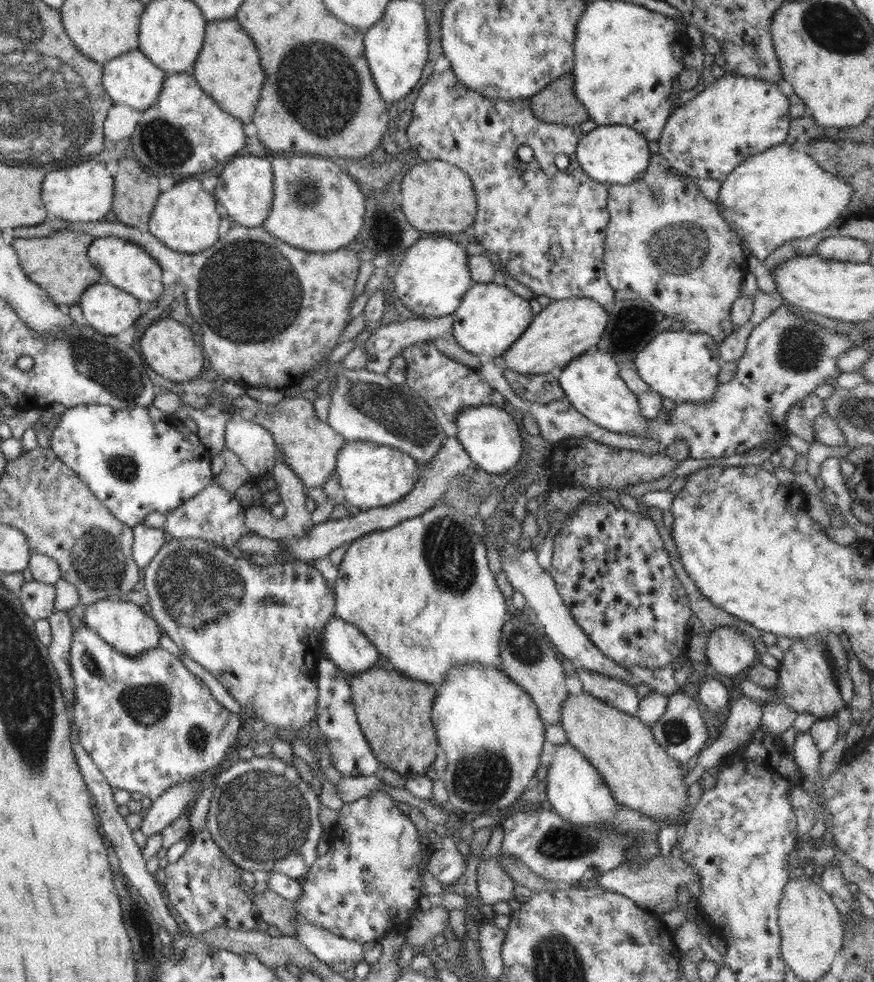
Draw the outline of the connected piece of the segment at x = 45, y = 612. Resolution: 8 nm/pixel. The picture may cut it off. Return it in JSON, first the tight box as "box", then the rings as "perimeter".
{"box":[20,580,56,620],"perimeter":[[[32,580],[22,586],[20,602],[24,613],[32,620],[48,619],[54,612],[56,589],[53,585]]]}

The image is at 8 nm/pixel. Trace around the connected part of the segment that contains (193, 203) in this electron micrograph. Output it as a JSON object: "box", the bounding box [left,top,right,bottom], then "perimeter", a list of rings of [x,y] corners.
{"box":[148,178,220,254],"perimeter":[[[187,178],[176,180],[173,188],[161,192],[156,201],[156,207],[152,212],[149,221],[148,232],[153,234],[158,240],[161,240],[168,248],[176,252],[186,254],[196,254],[210,248],[219,239],[218,224],[220,223],[220,215],[216,212],[217,201],[210,191],[204,190],[201,182],[196,178]]]}

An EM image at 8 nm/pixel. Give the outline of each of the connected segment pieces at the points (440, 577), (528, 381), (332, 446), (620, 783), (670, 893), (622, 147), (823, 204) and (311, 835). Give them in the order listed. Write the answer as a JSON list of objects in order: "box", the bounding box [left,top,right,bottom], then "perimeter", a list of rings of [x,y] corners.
[{"box":[334,500,508,687],"perimeter":[[[446,500],[443,505],[431,507],[420,516],[403,520],[392,528],[378,529],[360,538],[356,538],[356,540],[349,543],[350,548],[346,550],[342,564],[337,568],[338,579],[336,580],[336,584],[334,584],[334,591],[336,591],[334,617],[338,617],[358,628],[374,644],[379,654],[384,656],[384,658],[388,658],[388,662],[392,664],[393,669],[408,679],[418,680],[418,682],[422,683],[436,684],[439,687],[446,682],[446,675],[450,672],[451,668],[459,664],[478,663],[501,670],[499,642],[502,632],[505,632],[508,601],[500,593],[496,578],[488,567],[488,552],[483,538],[476,534],[472,528],[473,526],[466,513],[463,510],[452,507],[452,504]]]},{"box":[503,368,566,405],"perimeter":[[[507,368],[503,370],[503,375],[510,383],[511,389],[522,400],[543,405],[566,400],[559,380],[550,373],[520,374]]]},{"box":[208,386,346,487],"perimeter":[[[217,386],[208,399],[210,406],[221,406],[223,410],[232,412],[237,418],[246,418],[254,423],[262,425],[273,435],[277,450],[281,450],[285,463],[298,475],[298,478],[306,487],[320,487],[332,476],[336,475],[336,457],[340,449],[346,444],[346,439],[338,434],[327,422],[320,421],[316,417],[313,402],[304,397],[285,397],[279,403],[267,405],[250,398],[247,394],[241,394],[238,398],[229,399]]]},{"box":[561,691,692,832],"perimeter":[[[584,691],[580,694],[569,694],[569,696],[570,698],[566,698],[566,703],[561,708],[561,724],[566,732],[567,742],[577,748],[578,752],[581,752],[590,764],[597,768],[618,803],[644,816],[660,819],[664,827],[676,826],[681,832],[692,810],[687,804],[688,787],[684,784],[686,773],[681,764],[657,743],[650,727],[637,716],[626,714]]]},{"box":[593,854,701,915],"perimeter":[[[661,854],[651,858],[651,861],[642,863],[637,867],[629,867],[622,863],[616,868],[598,875],[593,880],[593,885],[601,886],[606,890],[617,892],[633,900],[640,908],[652,910],[661,915],[678,907],[677,888],[686,886],[693,898],[698,898],[701,892],[699,874],[697,870],[686,864],[681,858],[665,857]]]},{"box":[575,125,649,184],"perimeter":[[[600,125],[582,136],[575,157],[582,170],[594,180],[606,184],[628,184],[640,180],[649,165],[648,141],[641,133],[624,125]]]},{"box":[717,143,852,261],"perimeter":[[[783,143],[765,152],[751,155],[729,172],[726,180],[721,182],[717,206],[722,219],[738,233],[743,242],[746,242],[754,259],[763,261],[775,249],[786,243],[816,235],[828,229],[848,208],[852,195],[852,187],[845,180],[834,176],[831,171],[824,170],[807,153],[794,150],[792,146]]]},{"box":[207,756,322,878],"perimeter":[[[258,756],[252,757],[246,762],[235,762],[234,766],[222,771],[215,778],[215,788],[222,790],[219,804],[209,804],[210,812],[207,814],[207,830],[212,840],[221,848],[221,851],[238,865],[242,870],[254,872],[279,872],[290,877],[299,878],[305,876],[314,861],[319,857],[317,844],[322,834],[322,824],[318,820],[321,812],[320,797],[299,775],[295,767],[282,760],[262,760]]]}]

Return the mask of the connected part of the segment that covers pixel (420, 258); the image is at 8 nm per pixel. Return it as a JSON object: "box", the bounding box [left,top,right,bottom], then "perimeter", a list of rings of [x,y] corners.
{"box":[394,237,474,317],"perimeter":[[[446,237],[419,238],[405,250],[405,258],[394,276],[394,294],[419,317],[453,314],[466,291],[474,284],[465,247]]]}

